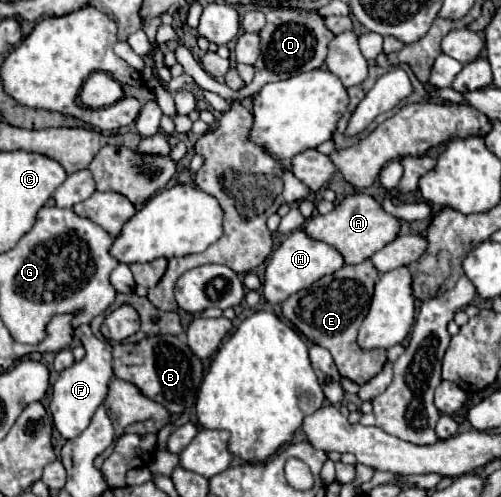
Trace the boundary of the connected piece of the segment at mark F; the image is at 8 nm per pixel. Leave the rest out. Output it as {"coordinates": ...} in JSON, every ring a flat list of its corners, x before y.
{"coordinates":[[79,326,73,330,73,334,83,344,87,354,81,362,75,362,73,366,69,366,67,370,61,372,61,376,53,384,53,394,51,394,51,404,49,404,49,412,53,416,53,426,63,438,75,438,89,426,91,416,95,414,97,406,107,396,107,386,113,376,113,366,111,366,111,350,113,348,111,348,111,344,101,342,89,330,89,326]]}

